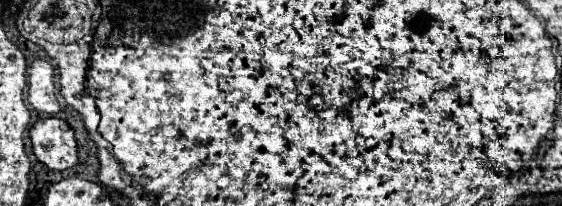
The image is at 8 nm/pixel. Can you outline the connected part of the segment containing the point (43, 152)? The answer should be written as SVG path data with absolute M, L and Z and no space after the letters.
M42 118L30 128L32 152L36 158L52 168L66 170L78 164L74 130L60 118Z

